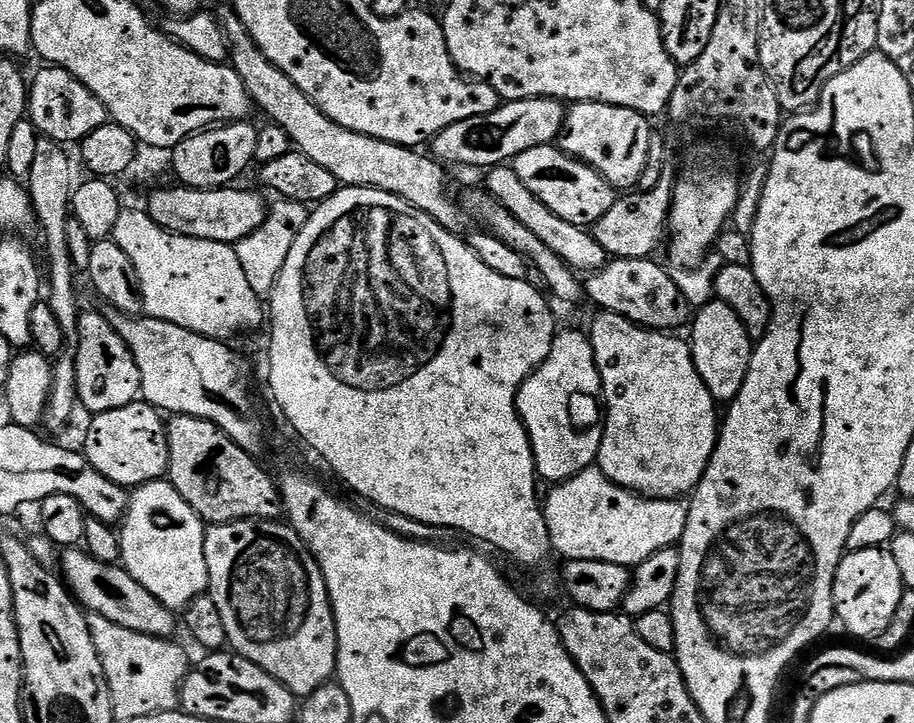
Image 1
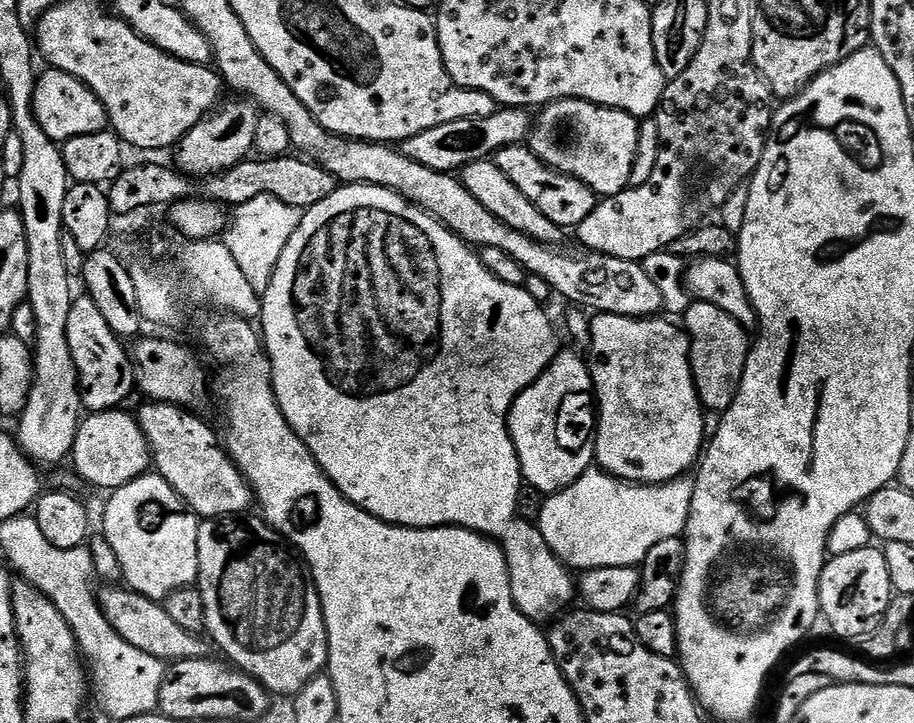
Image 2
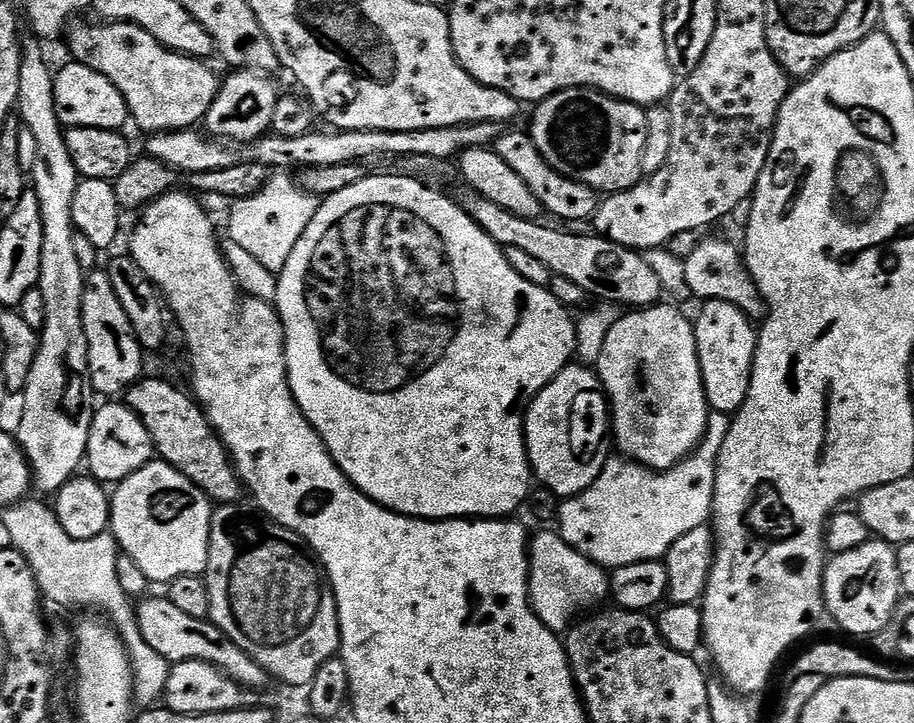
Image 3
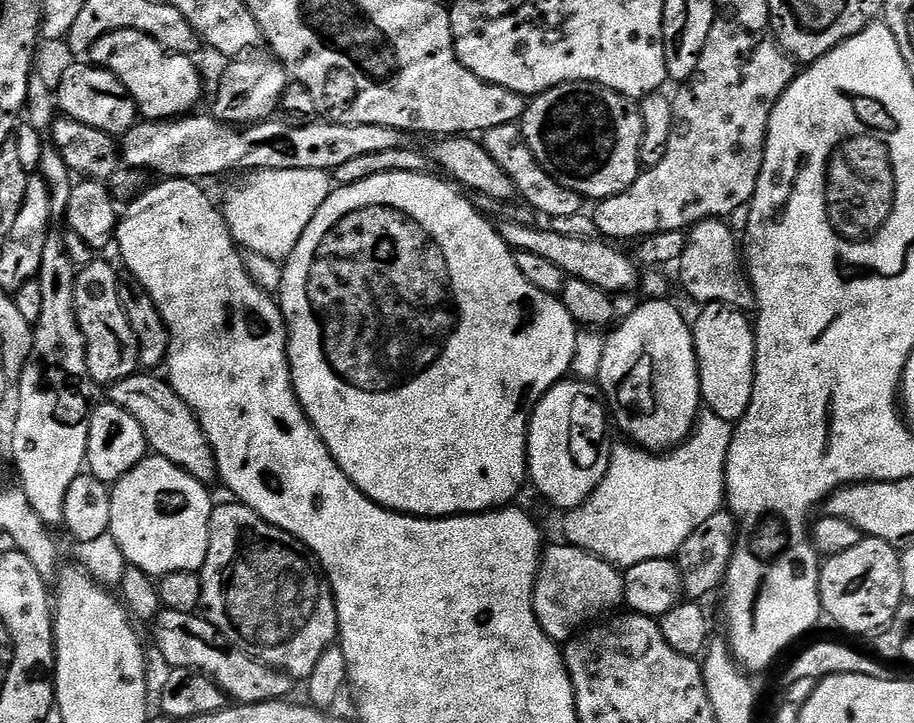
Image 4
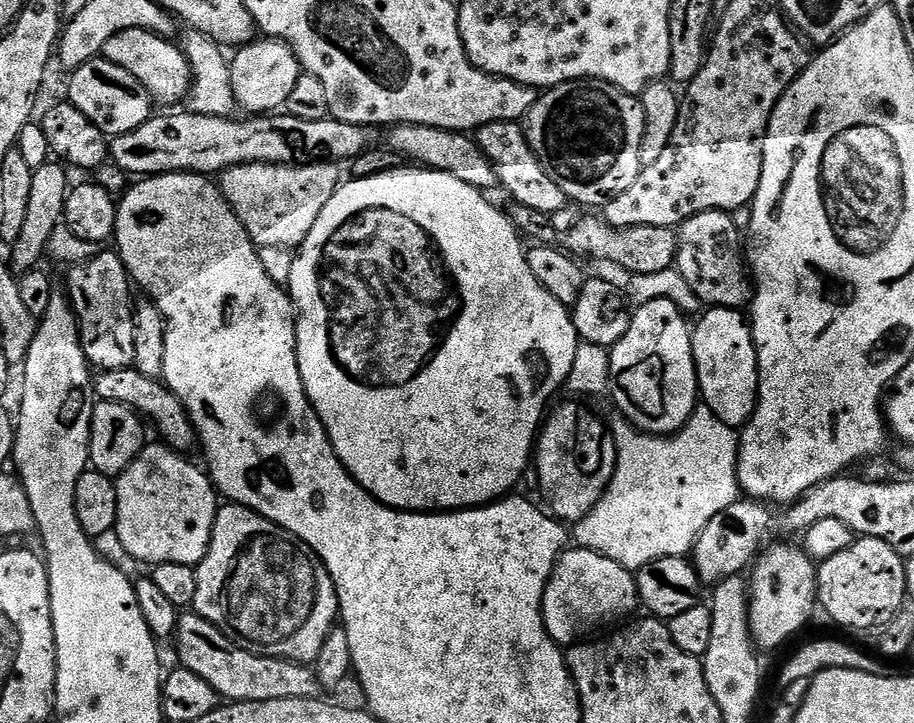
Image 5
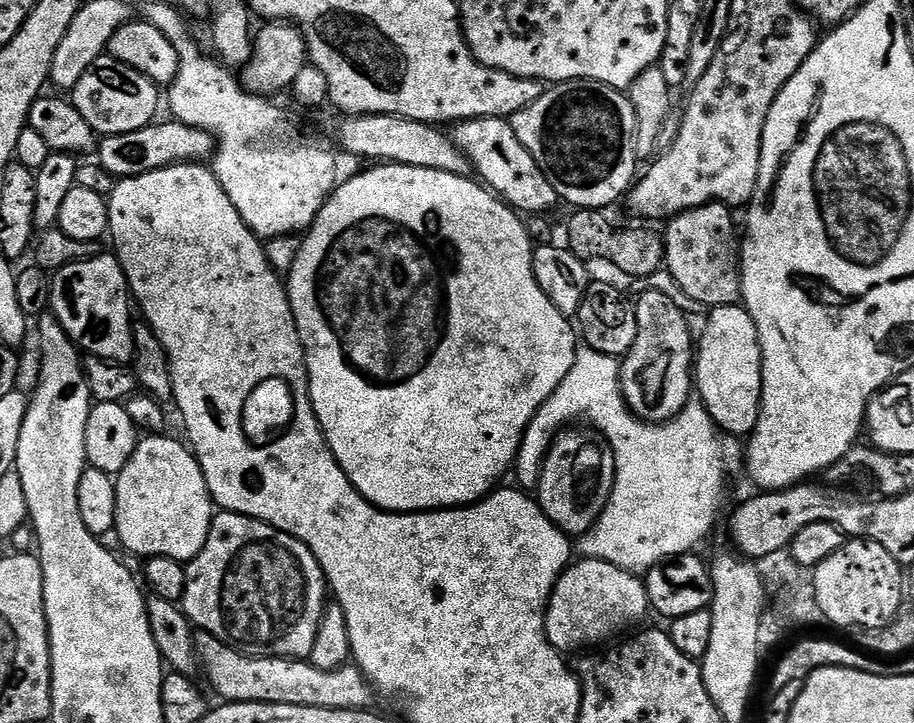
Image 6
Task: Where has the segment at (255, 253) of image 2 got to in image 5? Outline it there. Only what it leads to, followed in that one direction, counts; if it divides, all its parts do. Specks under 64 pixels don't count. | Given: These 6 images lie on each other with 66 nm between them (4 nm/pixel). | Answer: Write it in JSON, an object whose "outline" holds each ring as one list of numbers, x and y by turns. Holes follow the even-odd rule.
{"outline":[[317,162,314,164,239,164,233,168,227,168,219,173,218,187,224,199,232,208,245,234,256,245,257,249,287,248,299,249,300,243,310,234,310,226,318,222,318,214,322,214,322,206,330,202,330,198,336,193,336,189,342,183,342,177,335,163]]}

